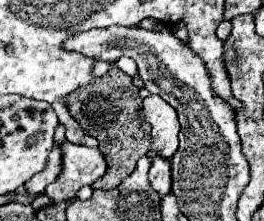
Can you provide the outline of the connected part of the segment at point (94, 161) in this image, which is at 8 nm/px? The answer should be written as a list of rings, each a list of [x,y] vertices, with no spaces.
[[[70,141],[60,143],[62,149],[62,171],[56,181],[46,189],[46,195],[56,201],[70,201],[76,197],[78,189],[92,185],[106,171],[104,155],[98,149],[76,145]]]

